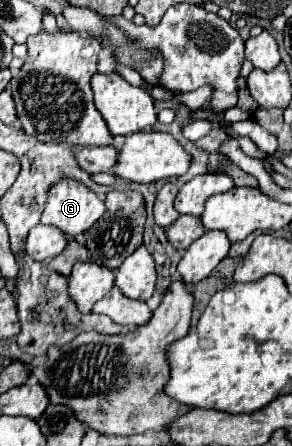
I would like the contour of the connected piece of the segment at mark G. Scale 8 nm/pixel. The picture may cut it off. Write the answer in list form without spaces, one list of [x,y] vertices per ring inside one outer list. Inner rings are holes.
[[[62,179],[48,191],[42,223],[58,227],[68,239],[74,239],[78,233],[90,229],[104,211],[104,201],[94,191],[78,181]]]

